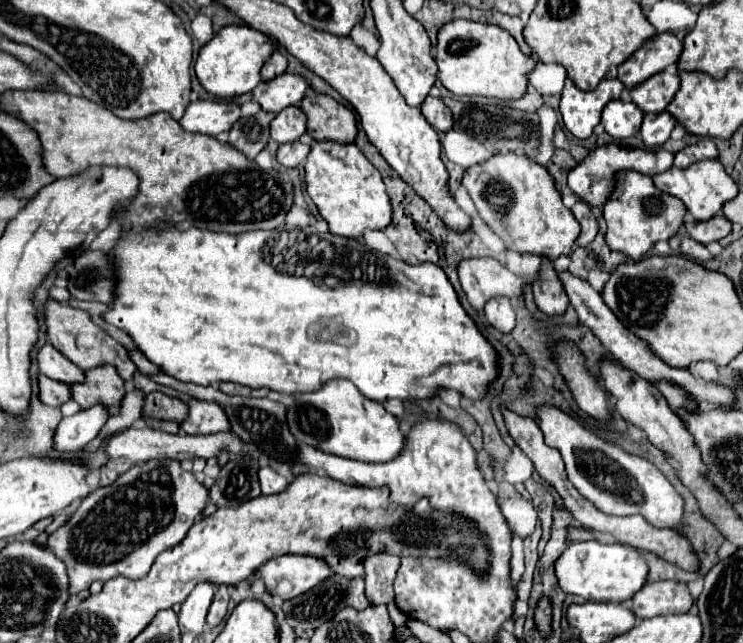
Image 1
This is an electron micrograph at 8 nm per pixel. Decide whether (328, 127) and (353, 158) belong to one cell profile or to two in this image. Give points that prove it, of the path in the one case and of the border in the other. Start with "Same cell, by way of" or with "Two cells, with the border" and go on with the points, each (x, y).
Two cells, with the border (310, 140), (318, 142), (332, 141), (339, 143), (354, 143)

